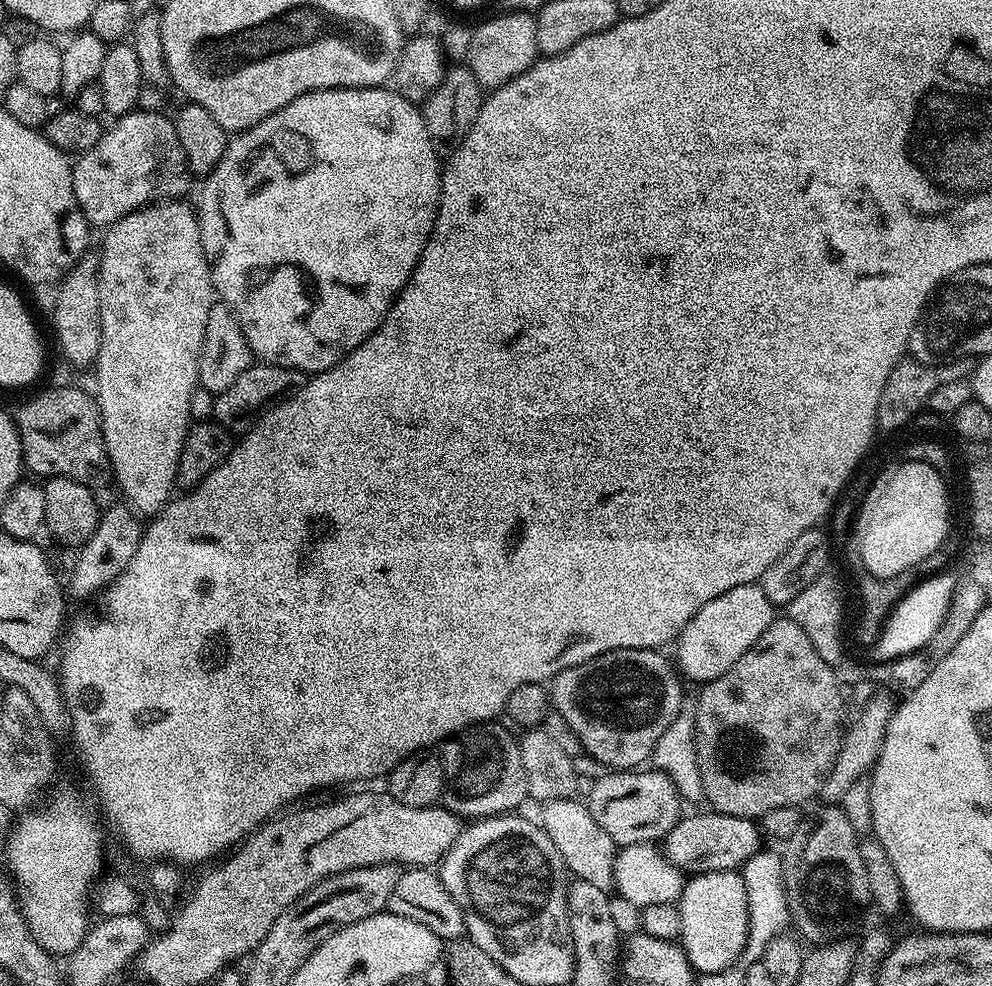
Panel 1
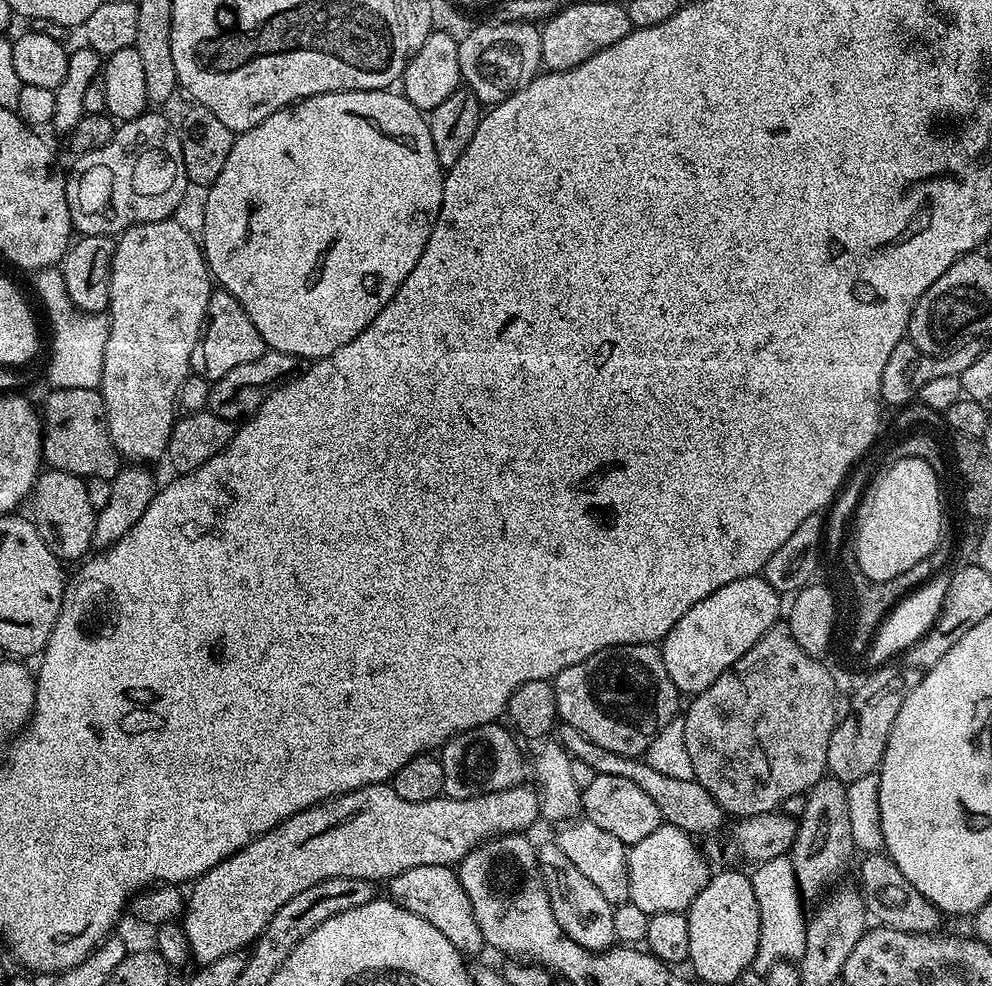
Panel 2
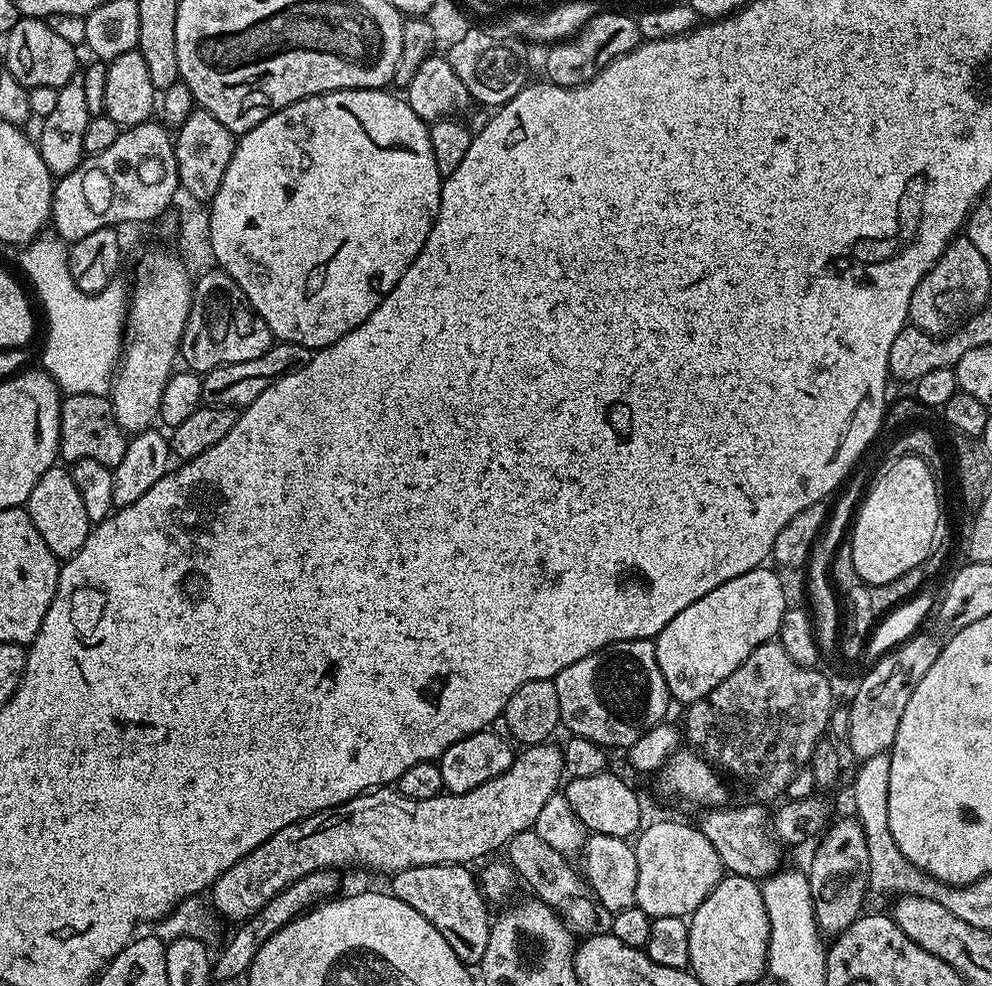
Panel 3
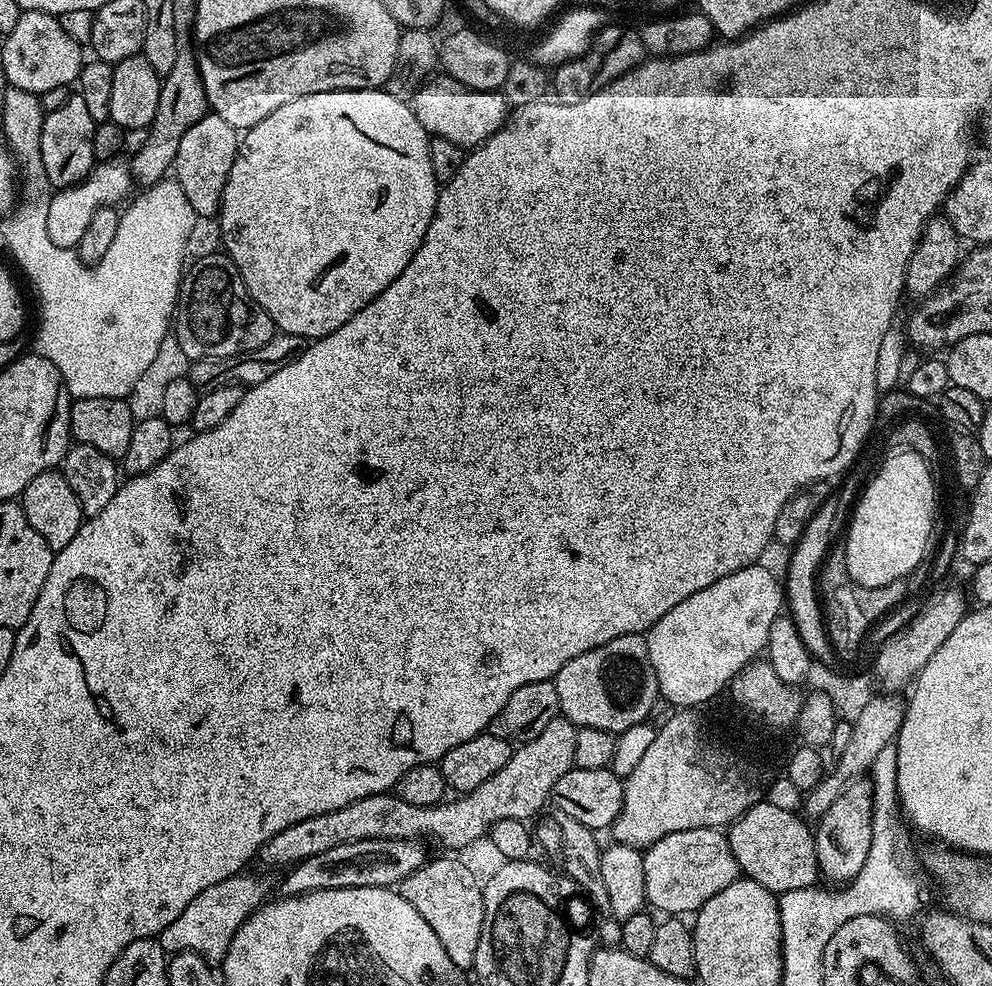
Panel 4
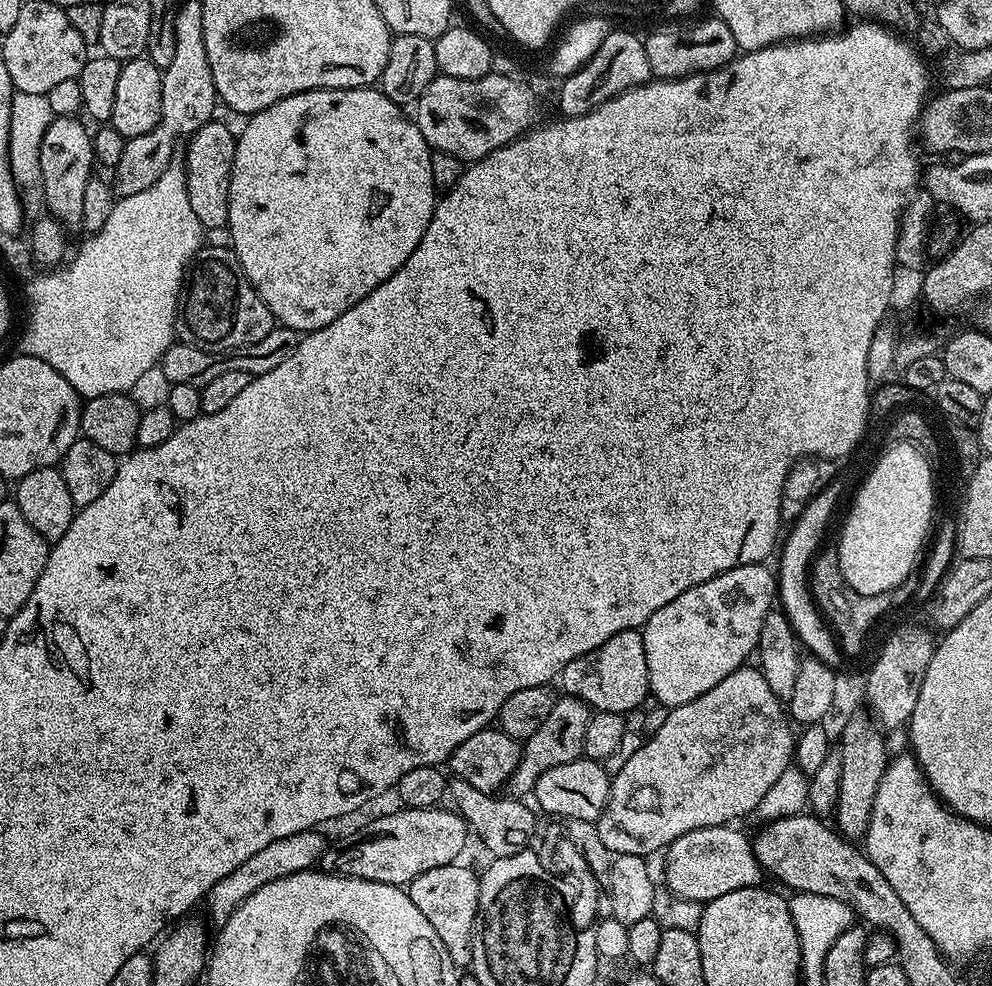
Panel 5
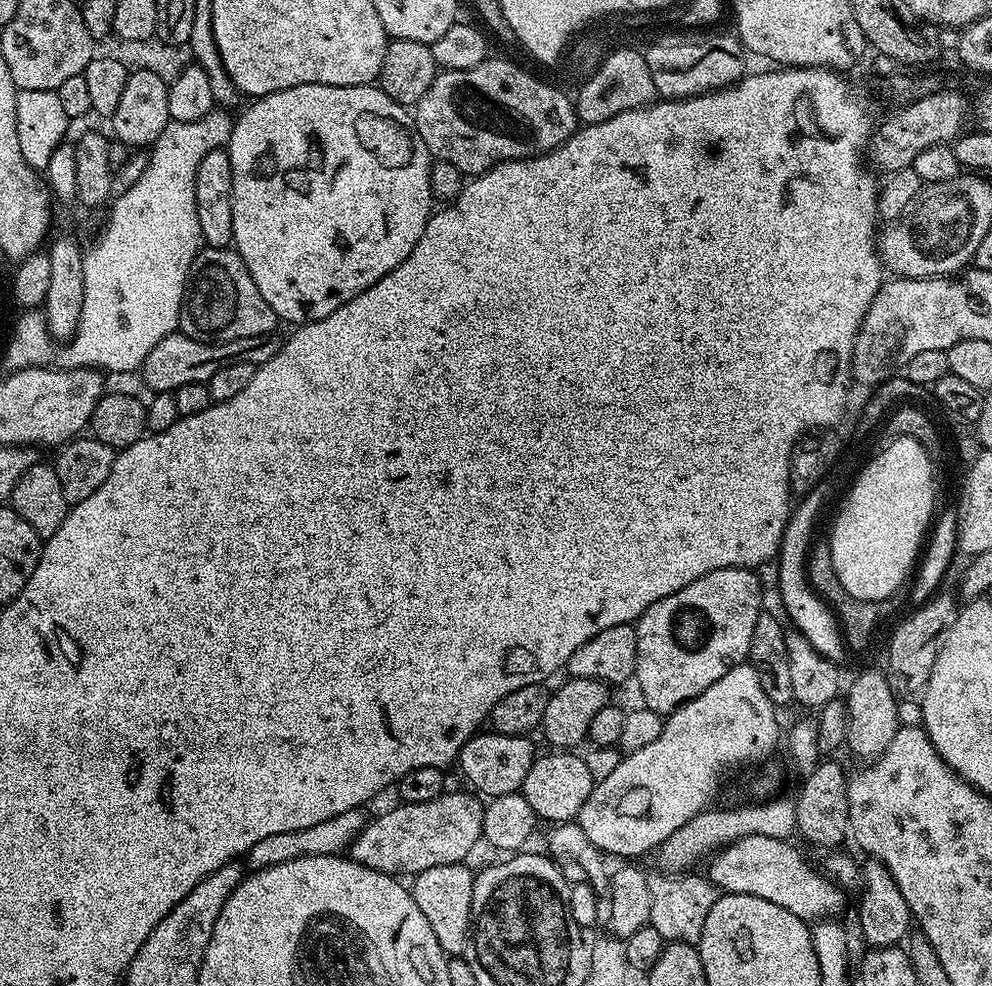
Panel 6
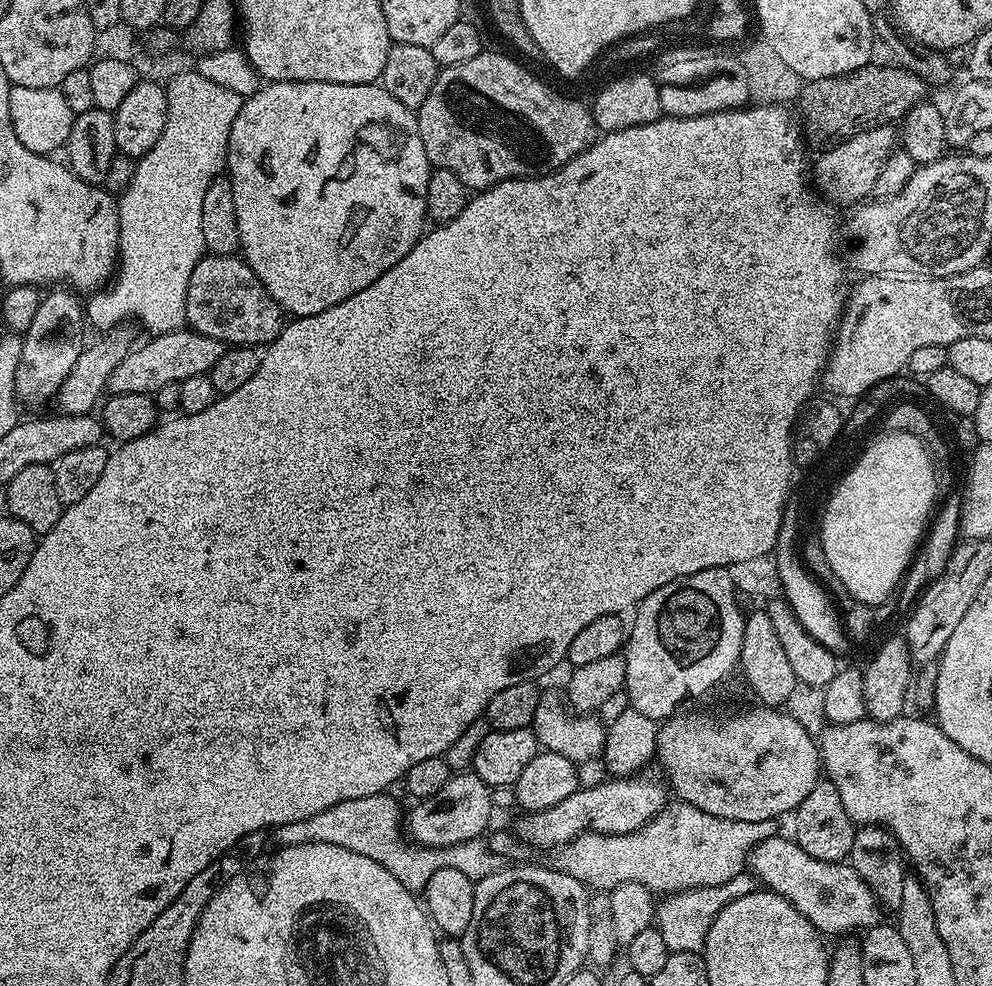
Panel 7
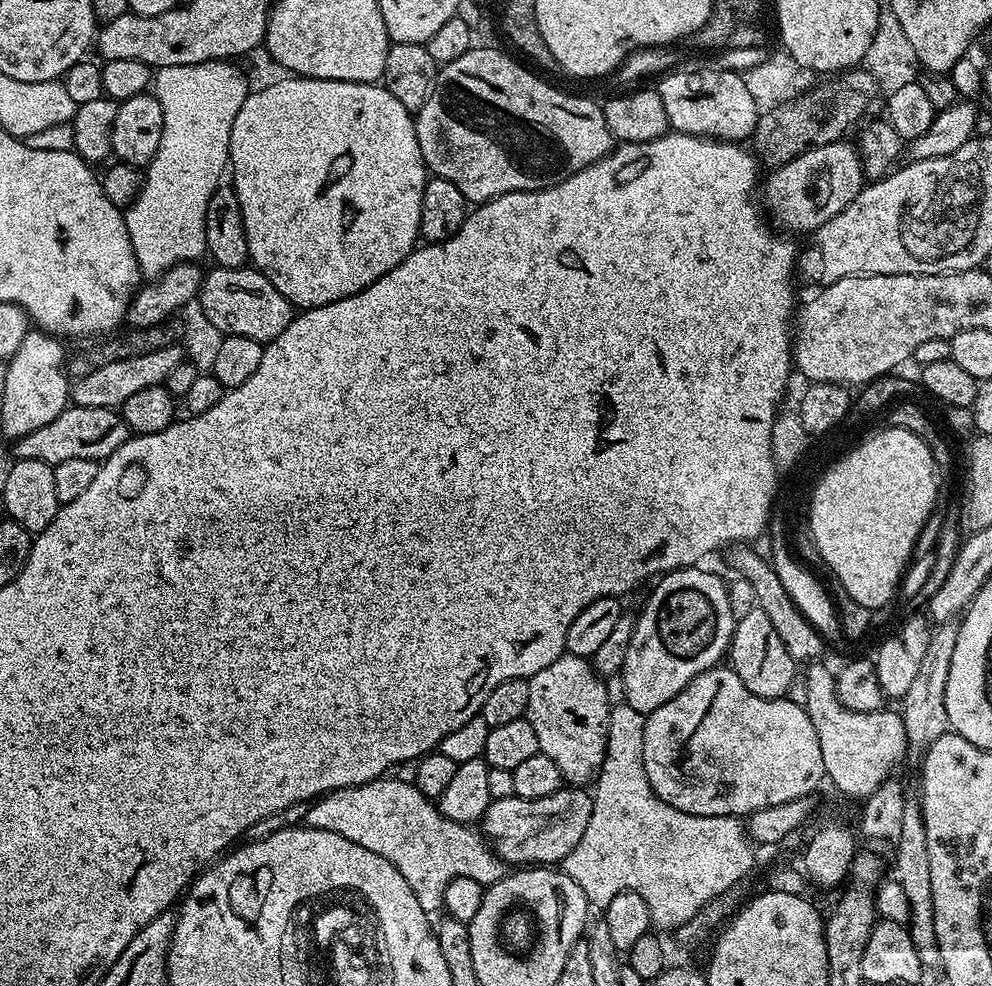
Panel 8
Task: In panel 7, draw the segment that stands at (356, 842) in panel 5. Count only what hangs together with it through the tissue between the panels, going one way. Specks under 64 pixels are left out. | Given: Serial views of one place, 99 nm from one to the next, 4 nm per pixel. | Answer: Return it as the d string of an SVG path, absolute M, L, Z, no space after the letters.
M457 771L438 794L411 805L412 813L406 816L407 835L426 848L449 848L458 842L479 840L492 820L492 796L493 789L476 772Z

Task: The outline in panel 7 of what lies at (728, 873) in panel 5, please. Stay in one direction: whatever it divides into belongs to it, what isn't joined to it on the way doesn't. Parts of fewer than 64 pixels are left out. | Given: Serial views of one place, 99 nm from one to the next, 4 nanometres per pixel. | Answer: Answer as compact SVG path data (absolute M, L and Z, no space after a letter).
M783 834L766 838L753 850L750 857L750 872L767 891L777 892L782 898L786 898L792 903L798 910L798 914L807 918L825 937L831 938L831 936L836 936L839 932L846 932L852 927L867 930L881 923L882 905L880 901L850 863L820 861L818 858L806 854L806 851L802 850L802 846L797 844L795 839L788 837L787 840Z

